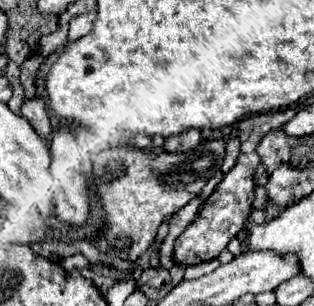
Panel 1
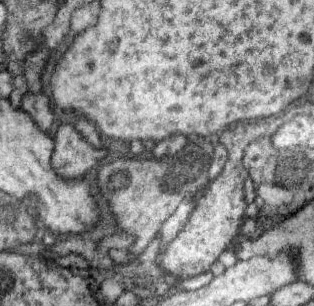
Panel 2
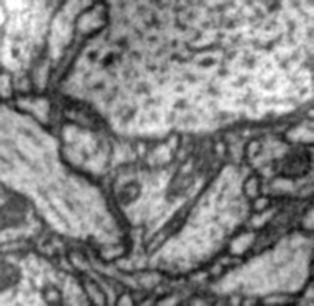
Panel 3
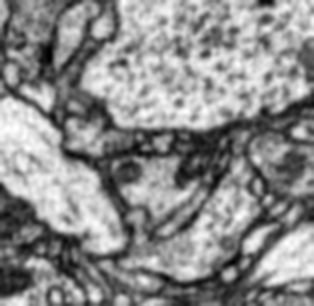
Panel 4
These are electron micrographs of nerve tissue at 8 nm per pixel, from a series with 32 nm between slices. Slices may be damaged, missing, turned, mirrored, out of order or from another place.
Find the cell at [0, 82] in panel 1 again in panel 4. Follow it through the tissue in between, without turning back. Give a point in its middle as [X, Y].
[10, 73]

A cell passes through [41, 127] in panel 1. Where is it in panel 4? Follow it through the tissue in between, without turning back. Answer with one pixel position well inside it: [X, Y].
[42, 93]

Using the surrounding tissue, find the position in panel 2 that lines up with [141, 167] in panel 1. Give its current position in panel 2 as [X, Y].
[141, 175]

